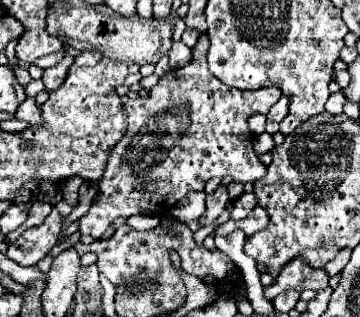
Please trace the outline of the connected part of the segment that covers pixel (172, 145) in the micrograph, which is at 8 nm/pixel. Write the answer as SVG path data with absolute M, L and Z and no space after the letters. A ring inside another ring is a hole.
M202 34L194 46L194 60L190 64L168 70L150 90L150 98L128 100L124 104L128 112L128 130L110 152L100 182L102 196L80 218L82 234L90 234L98 240L116 218L128 218L132 214L168 214L188 192L204 190L204 184L214 176L230 176L232 180L246 184L256 182L266 174L266 166L258 160L252 148L252 134L246 120L252 112L266 114L278 102L282 92L276 86L258 90L226 86L210 74L206 66L206 50L208 38ZM136 102L144 102L144 106L136 106ZM154 112L188 112L188 130L178 138L168 138L166 132L160 136L156 130L144 130Z

